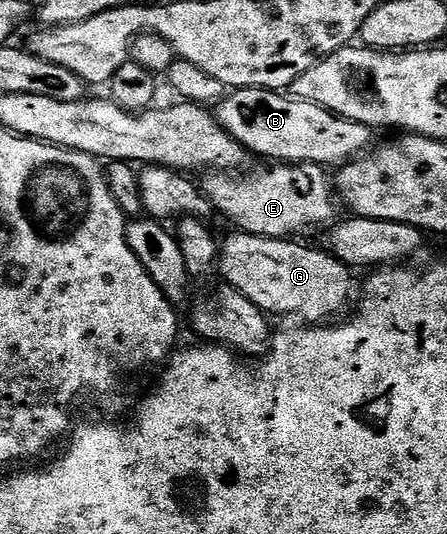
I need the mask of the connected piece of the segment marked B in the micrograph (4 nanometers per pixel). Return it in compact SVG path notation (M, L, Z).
M242 87L225 94L215 108L216 120L233 135L247 152L265 155L268 161L279 161L293 165L343 165L349 159L369 150L373 128L364 123L355 123L340 115L330 113L310 101L302 101L288 93L268 91L264 87Z

